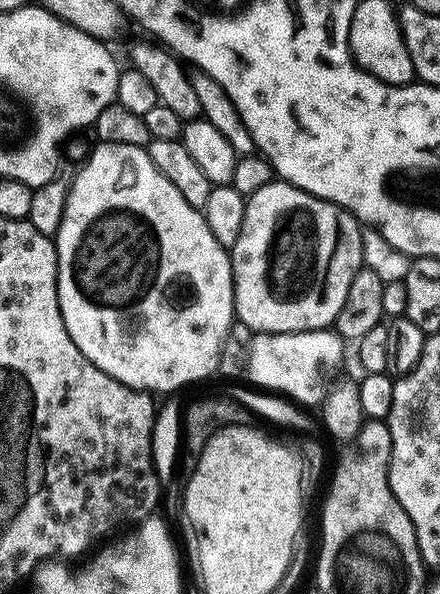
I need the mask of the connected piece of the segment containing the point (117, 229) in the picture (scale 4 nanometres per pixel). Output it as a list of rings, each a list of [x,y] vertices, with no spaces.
[[[113,144],[110,146],[92,147],[85,163],[80,167],[79,173],[76,174],[75,180],[70,181],[67,189],[67,201],[65,202],[65,212],[61,218],[61,224],[58,232],[55,233],[53,239],[55,241],[55,253],[57,254],[57,298],[61,306],[61,314],[65,326],[69,330],[69,334],[73,338],[75,345],[81,350],[81,354],[85,354],[85,358],[89,358],[89,362],[96,364],[101,370],[105,370],[105,374],[109,374],[113,378],[117,378],[122,384],[127,384],[129,387],[136,390],[142,390],[152,394],[158,392],[175,392],[178,388],[183,388],[186,384],[195,384],[198,380],[206,378],[210,372],[214,373],[219,366],[219,349],[223,347],[223,340],[227,333],[233,327],[233,321],[236,319],[235,314],[235,284],[231,281],[231,257],[228,249],[222,248],[217,242],[217,238],[213,238],[213,230],[209,230],[209,226],[205,222],[202,211],[193,206],[189,206],[189,202],[185,202],[185,198],[181,198],[181,194],[177,191],[177,186],[173,186],[173,182],[169,182],[169,178],[165,178],[165,174],[161,174],[153,166],[153,162],[149,158],[146,148],[138,148],[137,146],[125,146],[124,144]]]

